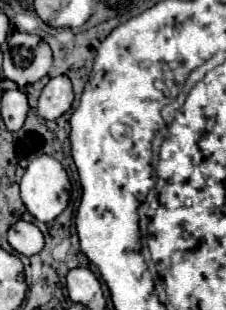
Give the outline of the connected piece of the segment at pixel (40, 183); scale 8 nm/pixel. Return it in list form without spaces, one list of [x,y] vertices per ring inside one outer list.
[[[50,155],[36,157],[20,181],[20,195],[38,221],[54,221],[70,199],[70,181],[64,167]]]

